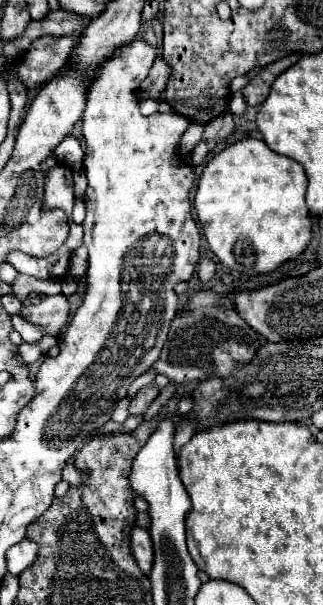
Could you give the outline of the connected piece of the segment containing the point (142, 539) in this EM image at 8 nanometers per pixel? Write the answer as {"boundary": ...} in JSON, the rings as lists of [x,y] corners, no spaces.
{"boundary":[[[134,527],[132,531],[132,553],[138,567],[148,575],[152,569],[152,539],[148,537],[148,529]]]}

